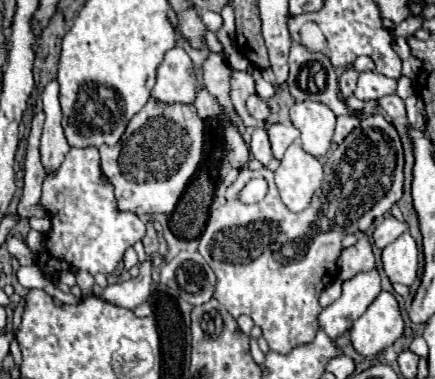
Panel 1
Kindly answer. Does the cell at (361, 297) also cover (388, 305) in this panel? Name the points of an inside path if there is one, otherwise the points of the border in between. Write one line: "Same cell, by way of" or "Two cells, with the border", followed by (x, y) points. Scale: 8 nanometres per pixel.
Two cells, with the border (349, 331), (352, 328), (352, 324), (366, 312), (368, 306), (372, 304), (376, 296), (383, 289)

